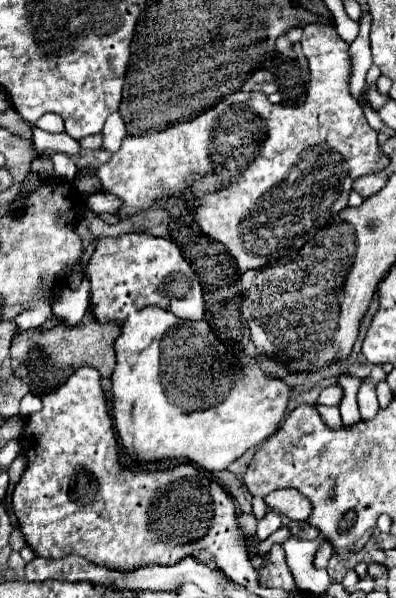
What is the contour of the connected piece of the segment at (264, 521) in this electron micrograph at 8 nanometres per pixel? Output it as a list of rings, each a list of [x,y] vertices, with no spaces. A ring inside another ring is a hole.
[[[267,512],[263,518],[257,520],[257,538],[265,540],[267,536],[271,536],[277,528],[281,528],[281,518],[275,512]]]

